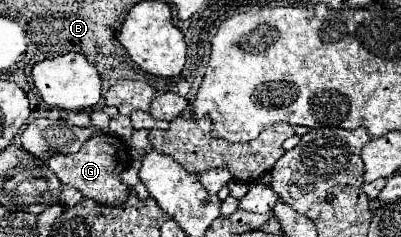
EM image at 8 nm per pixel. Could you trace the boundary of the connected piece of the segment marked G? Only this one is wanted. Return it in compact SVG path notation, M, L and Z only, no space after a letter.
M96 135L96 137L88 139L80 147L78 153L50 157L48 167L64 185L76 187L84 197L94 199L102 205L122 207L130 195L130 189L132 189L126 183L122 183L122 179L120 179L120 173L128 167L128 153L126 153L124 141L114 135Z

